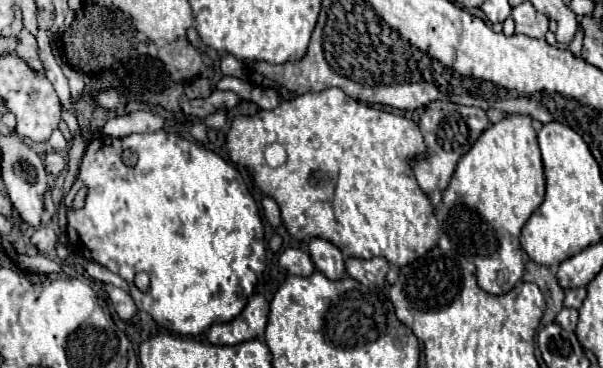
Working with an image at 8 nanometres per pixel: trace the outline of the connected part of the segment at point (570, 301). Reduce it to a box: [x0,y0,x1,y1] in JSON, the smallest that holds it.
[565,287,587,309]

